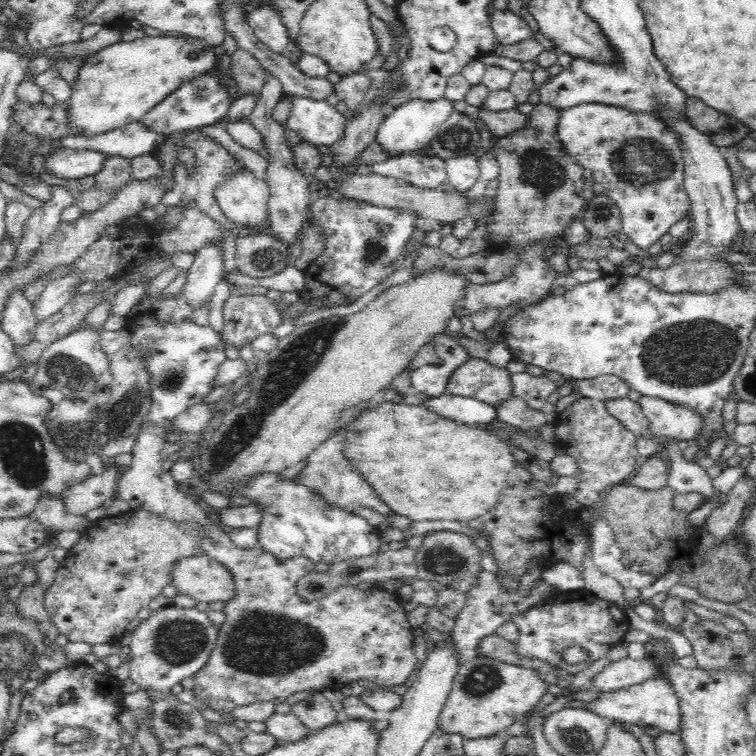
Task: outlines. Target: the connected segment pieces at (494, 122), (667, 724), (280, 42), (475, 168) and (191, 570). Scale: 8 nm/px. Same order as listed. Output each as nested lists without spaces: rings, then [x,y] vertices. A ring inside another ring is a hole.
[[[479,107],[479,114],[480,119],[486,123],[486,127],[488,127],[495,139],[502,136],[508,137],[522,131],[527,126],[527,122],[529,122],[529,116],[524,116],[517,108],[490,112]]]
[[[665,676],[650,678],[650,680],[635,686],[602,692],[602,696],[598,700],[587,703],[587,708],[594,711],[596,715],[610,721],[618,721],[626,725],[637,724],[648,728],[651,732],[681,734],[682,711],[680,711],[680,699],[676,696],[673,685],[666,680]]]
[[[260,5],[247,16],[258,40],[272,52],[280,54],[289,43],[287,28],[280,13],[268,5]]]
[[[474,155],[462,158],[450,158],[445,162],[448,172],[447,184],[452,185],[456,191],[466,193],[480,178],[479,158]]]
[[[206,553],[178,559],[169,572],[171,585],[197,602],[228,602],[236,596],[232,573]]]

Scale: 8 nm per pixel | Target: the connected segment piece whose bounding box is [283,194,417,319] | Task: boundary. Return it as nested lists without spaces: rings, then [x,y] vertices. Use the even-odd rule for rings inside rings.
[[[319,195],[313,198],[308,211],[308,221],[310,225],[320,225],[326,237],[326,246],[322,250],[320,257],[303,271],[304,289],[299,294],[298,301],[283,305],[283,314],[285,319],[294,319],[301,315],[312,313],[320,308],[330,308],[333,306],[342,306],[356,302],[364,292],[372,290],[378,286],[387,277],[390,277],[396,271],[404,268],[406,260],[405,246],[416,229],[416,211],[397,210],[396,208],[380,208],[376,204],[369,204],[360,201],[342,199],[335,200],[326,195]],[[385,223],[389,230],[381,234],[378,225]]]

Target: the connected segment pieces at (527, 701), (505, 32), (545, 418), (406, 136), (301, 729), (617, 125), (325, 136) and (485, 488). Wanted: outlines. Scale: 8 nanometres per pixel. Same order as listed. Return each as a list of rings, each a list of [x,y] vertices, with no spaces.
[[[478,654],[477,658],[458,668],[458,674],[439,716],[438,728],[449,734],[460,734],[469,740],[504,735],[508,726],[523,719],[542,700],[548,688],[549,684],[536,670]]]
[[[495,10],[491,14],[491,27],[500,45],[516,44],[533,36],[533,31],[523,17],[509,10]]]
[[[514,395],[496,407],[496,411],[496,420],[506,422],[506,424],[510,424],[510,426],[524,432],[530,432],[530,430],[534,430],[534,428],[546,423],[556,423],[556,415],[552,417],[541,412],[540,409],[532,409],[526,405],[522,398]]]
[[[446,97],[438,100],[410,100],[388,112],[379,128],[376,142],[392,157],[412,155],[412,152],[418,152],[430,146],[430,142],[440,131],[440,126],[452,115],[453,111],[453,103]]]
[[[274,713],[264,721],[267,733],[276,738],[276,741],[296,743],[314,735],[316,731],[304,726],[304,723],[293,713]]]
[[[584,103],[560,110],[558,138],[574,161],[593,173],[594,183],[604,187],[604,194],[621,212],[622,230],[636,246],[647,249],[667,232],[678,232],[688,219],[691,201],[684,187],[683,150],[677,133],[649,112],[630,112],[609,104]]]
[[[293,96],[288,128],[298,133],[302,140],[317,147],[330,147],[343,138],[347,118],[326,100]]]
[[[382,402],[377,408],[361,412],[346,429],[348,432],[344,455],[360,474],[364,474],[380,500],[386,502],[392,512],[407,516],[413,522],[458,520],[465,524],[470,519],[484,516],[486,512],[496,508],[500,490],[504,488],[506,478],[517,462],[510,446],[506,445],[506,441],[500,440],[499,431],[496,431],[496,436],[490,429],[458,424],[428,411],[422,405]]]

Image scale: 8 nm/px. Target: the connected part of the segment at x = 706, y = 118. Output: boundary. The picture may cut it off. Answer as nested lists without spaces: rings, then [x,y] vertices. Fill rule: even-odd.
[[[689,97],[686,100],[685,115],[692,127],[706,134],[719,148],[734,146],[748,136],[746,124],[706,106],[698,98]]]

